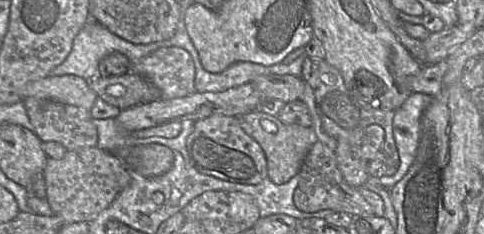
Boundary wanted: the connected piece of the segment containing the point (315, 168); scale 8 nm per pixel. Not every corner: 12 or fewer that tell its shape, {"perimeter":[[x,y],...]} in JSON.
{"perimeter":[[320,140],[293,194],[298,210],[375,215]]}

